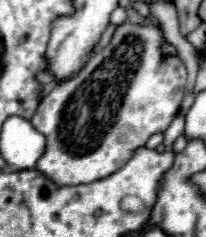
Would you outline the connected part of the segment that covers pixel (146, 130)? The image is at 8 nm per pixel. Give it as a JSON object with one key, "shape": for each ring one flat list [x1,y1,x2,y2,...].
{"shape":[[124,22,116,28,106,48,90,56,82,70,68,80,62,80,42,98,36,114,30,120,34,128,46,136,46,152,36,164,42,174,50,176,58,186,96,182,122,168,122,164,126,164,130,158,130,152,144,146,152,134,168,128,184,98,186,68,178,56,164,54,162,44,164,36,158,26]]}

